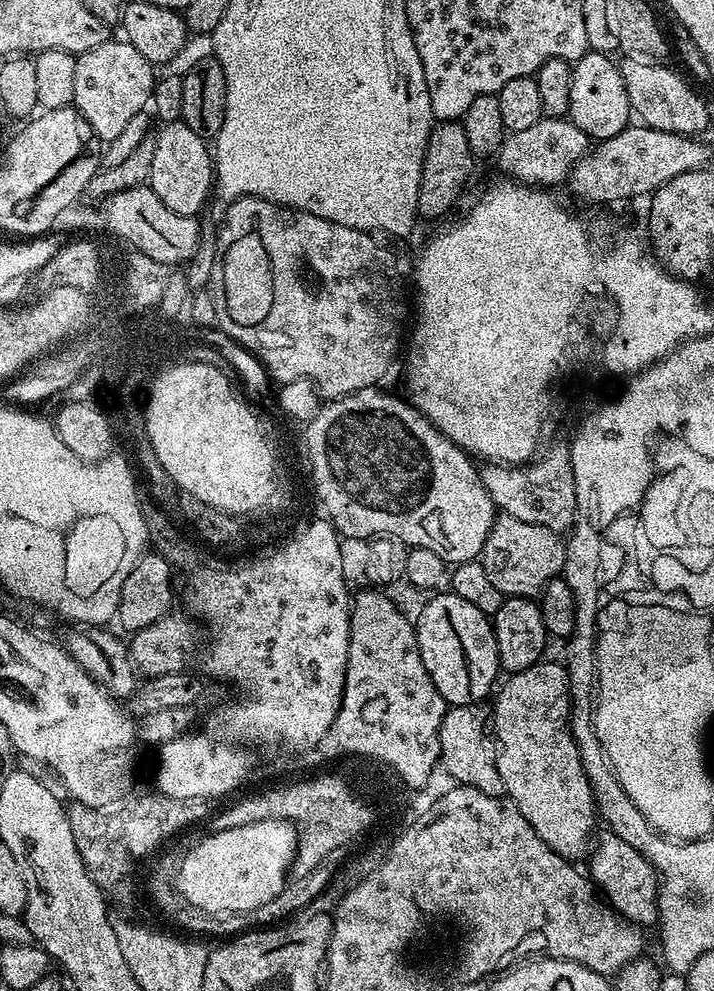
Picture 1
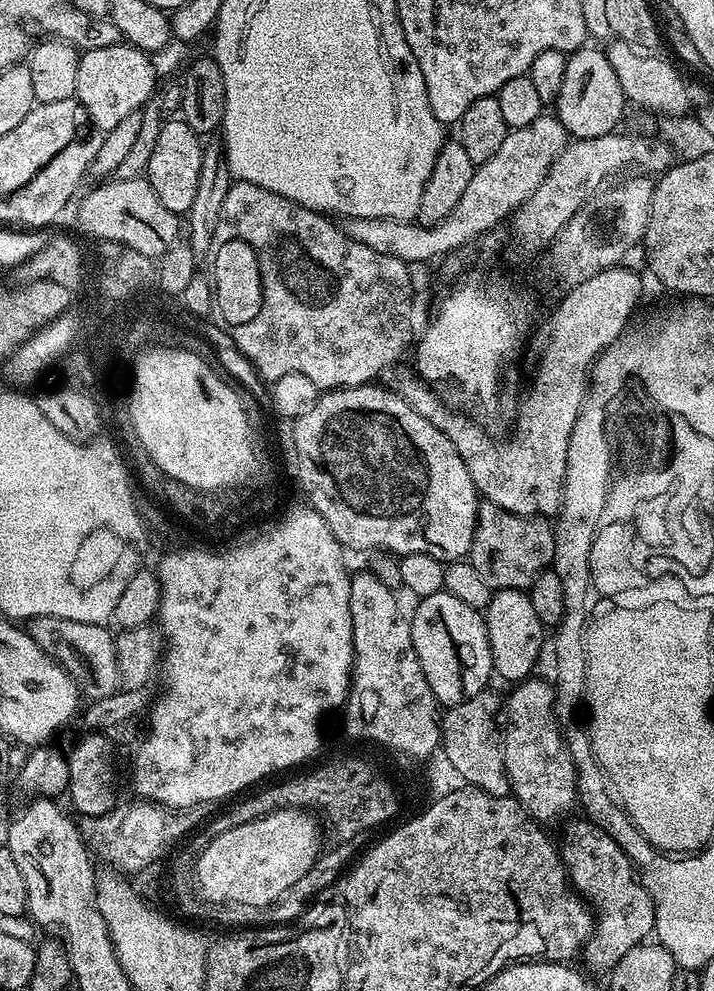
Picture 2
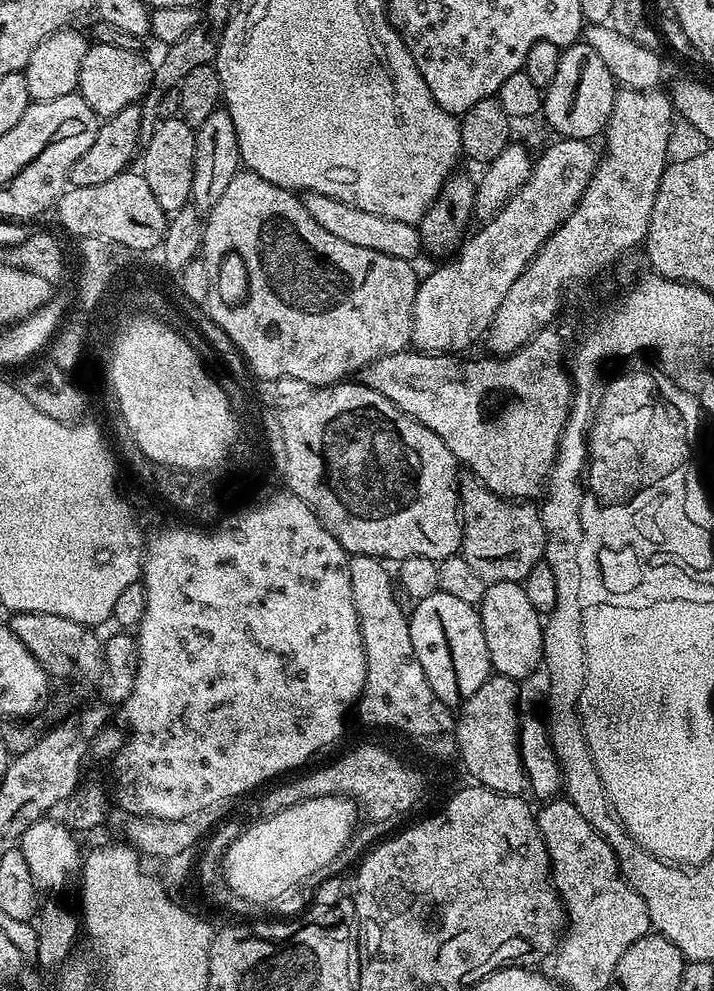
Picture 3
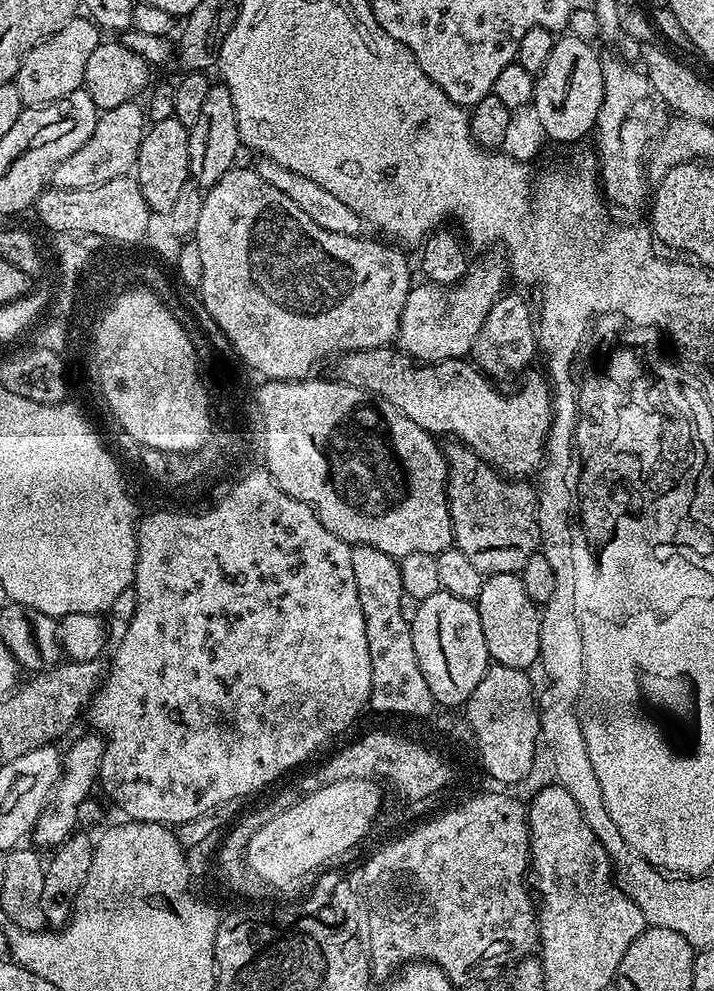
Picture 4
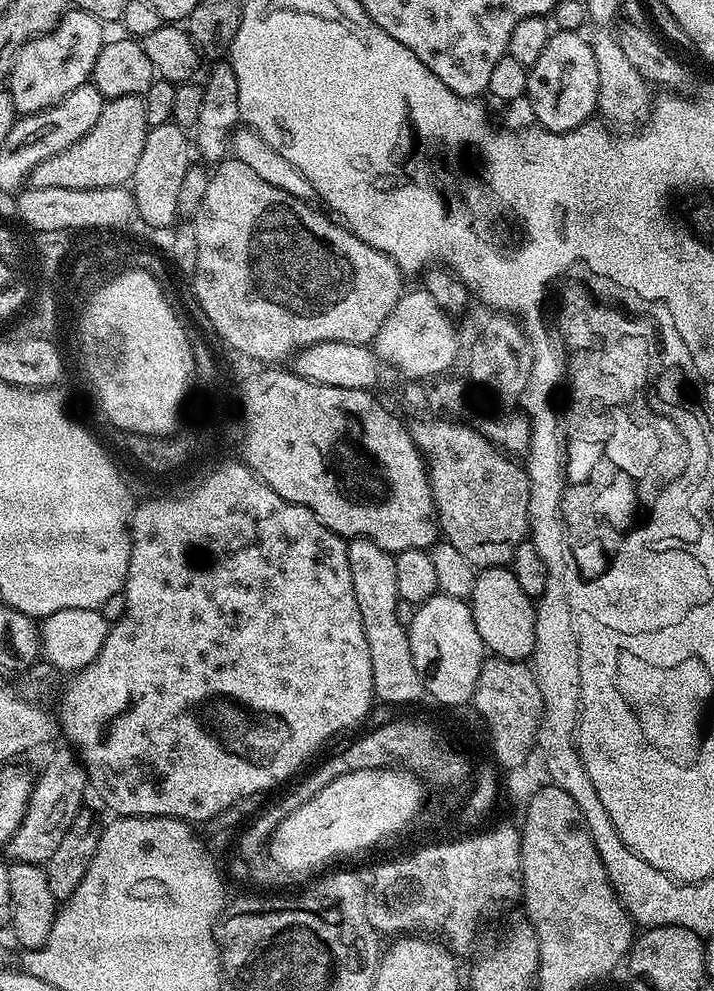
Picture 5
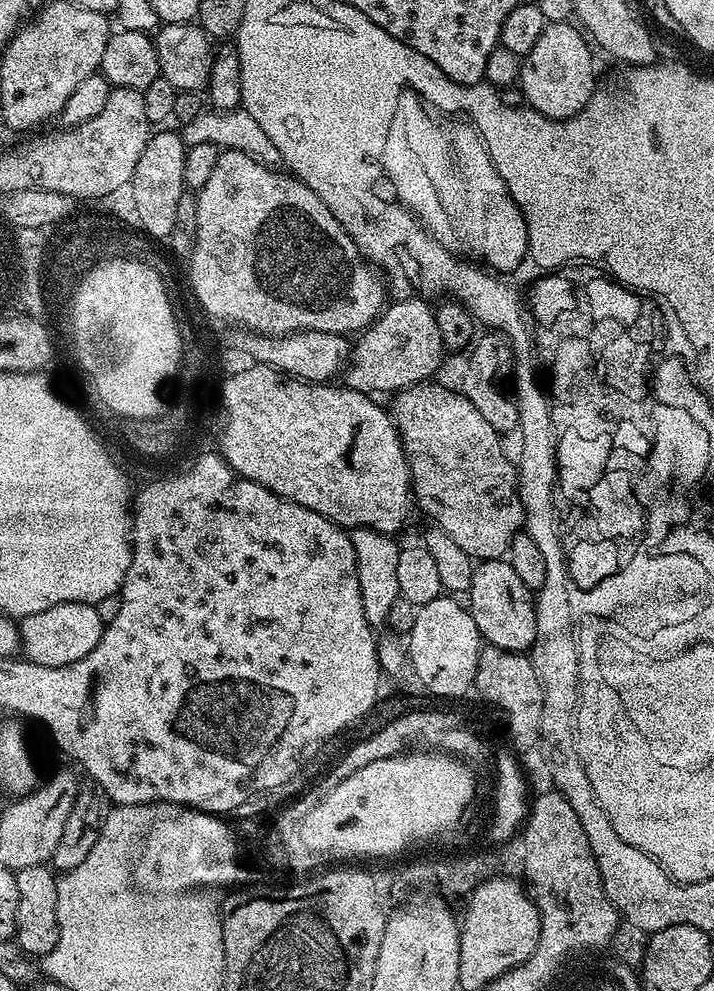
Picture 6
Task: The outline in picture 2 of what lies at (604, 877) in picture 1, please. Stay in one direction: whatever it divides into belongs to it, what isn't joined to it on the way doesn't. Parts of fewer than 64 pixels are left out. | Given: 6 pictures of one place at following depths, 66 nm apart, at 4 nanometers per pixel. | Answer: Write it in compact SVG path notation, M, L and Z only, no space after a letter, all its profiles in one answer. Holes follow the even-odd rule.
M587 818L579 819L567 821L569 824L564 832L564 841L559 841L558 847L568 879L594 913L592 936L582 953L583 967L589 973L608 974L622 954L645 943L653 935L656 926L654 902L622 846L618 846L606 830L594 826Z

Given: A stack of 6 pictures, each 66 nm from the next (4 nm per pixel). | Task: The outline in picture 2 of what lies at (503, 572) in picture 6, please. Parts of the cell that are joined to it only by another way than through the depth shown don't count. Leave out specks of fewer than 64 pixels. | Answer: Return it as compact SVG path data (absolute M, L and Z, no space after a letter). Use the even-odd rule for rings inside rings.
M502 588L492 593L492 600L483 609L484 625L488 631L492 667L497 677L519 682L529 679L540 660L540 651L544 648L546 625L540 621L534 611L534 602L530 602L527 591L519 588Z

